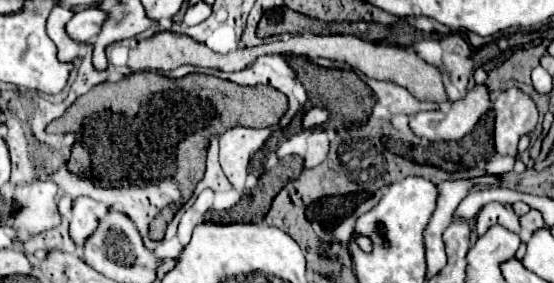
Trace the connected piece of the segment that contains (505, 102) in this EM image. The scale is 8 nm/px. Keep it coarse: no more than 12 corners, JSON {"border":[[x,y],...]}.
{"border":[[518,88],[496,102],[496,152],[516,156],[538,110]]}

